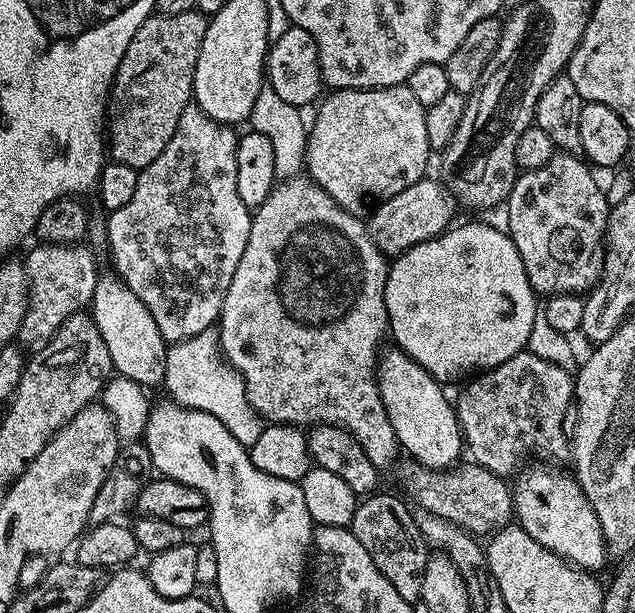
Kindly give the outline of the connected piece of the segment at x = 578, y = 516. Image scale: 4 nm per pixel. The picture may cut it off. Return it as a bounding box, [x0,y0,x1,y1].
[511,465,609,573]

